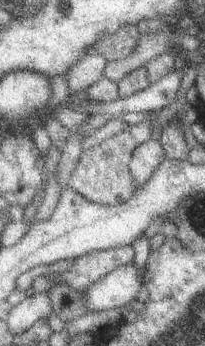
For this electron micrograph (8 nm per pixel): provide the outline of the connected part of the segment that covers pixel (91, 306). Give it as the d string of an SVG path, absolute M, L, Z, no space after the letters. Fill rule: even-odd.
M134 263L111 270L84 291L88 312L100 312L126 305L136 299L143 283L143 274Z

